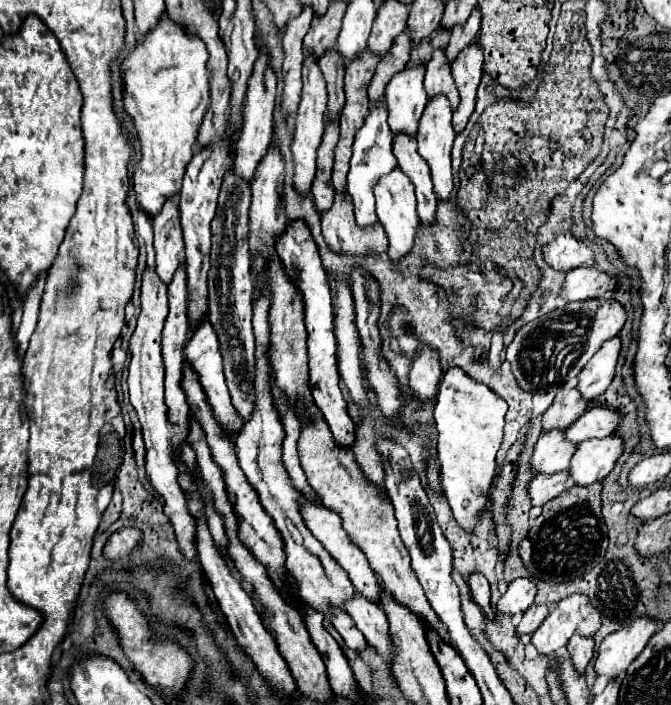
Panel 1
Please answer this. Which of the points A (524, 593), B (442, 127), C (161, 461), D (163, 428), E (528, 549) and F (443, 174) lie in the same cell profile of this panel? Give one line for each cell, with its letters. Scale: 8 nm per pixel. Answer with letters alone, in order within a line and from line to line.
A
B F
C D
E

